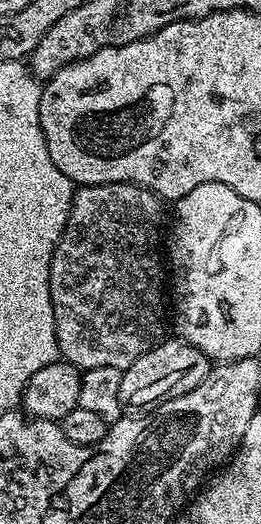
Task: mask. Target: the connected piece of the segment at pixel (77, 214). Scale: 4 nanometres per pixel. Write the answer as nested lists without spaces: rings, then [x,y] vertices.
[[[104,183],[103,185],[78,186],[73,193],[71,213],[67,217],[67,225],[63,229],[63,237],[59,245],[55,245],[55,253],[51,257],[49,270],[49,288],[51,289],[51,305],[55,317],[55,333],[57,334],[57,350],[60,358],[82,372],[100,367],[129,367],[143,353],[156,347],[159,342],[157,334],[161,331],[161,314],[165,311],[165,299],[161,296],[161,267],[163,271],[163,235],[161,239],[161,207],[163,200],[153,191],[134,183]]]

